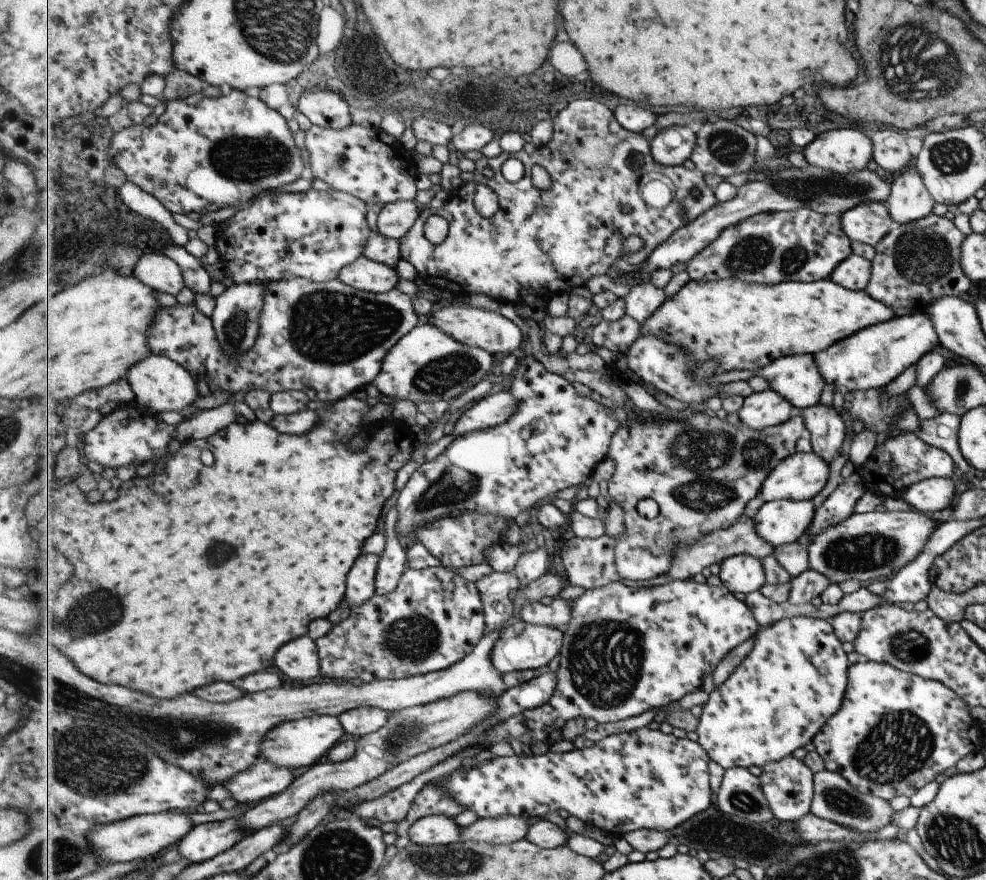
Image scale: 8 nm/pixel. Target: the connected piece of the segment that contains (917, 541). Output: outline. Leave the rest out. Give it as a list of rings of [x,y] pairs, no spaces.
[[[917,510],[853,513],[847,520],[811,538],[806,546],[808,568],[823,574],[837,585],[847,579],[863,585],[886,580],[915,560],[939,523],[931,515],[921,514]]]

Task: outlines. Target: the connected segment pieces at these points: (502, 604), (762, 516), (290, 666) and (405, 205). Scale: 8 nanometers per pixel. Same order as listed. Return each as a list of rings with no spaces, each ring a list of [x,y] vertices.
[[[492,571],[475,582],[485,600],[485,614],[487,614],[488,632],[501,630],[505,622],[515,616],[514,600],[511,592],[521,587],[519,578],[514,573],[500,573]]]
[[[811,499],[768,501],[754,518],[755,526],[765,542],[775,548],[784,547],[805,534],[811,526],[814,512]]]
[[[309,634],[297,637],[277,652],[276,667],[295,682],[308,683],[321,676],[320,652]]]
[[[397,201],[384,205],[377,217],[378,232],[400,241],[418,219],[421,219],[421,209],[416,201]]]

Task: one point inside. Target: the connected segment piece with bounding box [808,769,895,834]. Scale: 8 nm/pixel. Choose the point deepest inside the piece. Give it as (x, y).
(835, 800)

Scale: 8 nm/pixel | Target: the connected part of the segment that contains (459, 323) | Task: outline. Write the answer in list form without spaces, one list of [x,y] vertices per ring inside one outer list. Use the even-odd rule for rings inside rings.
[[[465,303],[439,304],[431,312],[429,324],[437,325],[437,328],[444,329],[449,336],[461,341],[461,344],[471,348],[482,348],[494,356],[503,357],[508,354],[518,354],[519,346],[524,344],[521,328],[505,318],[499,312],[491,312],[485,308],[473,308]]]

